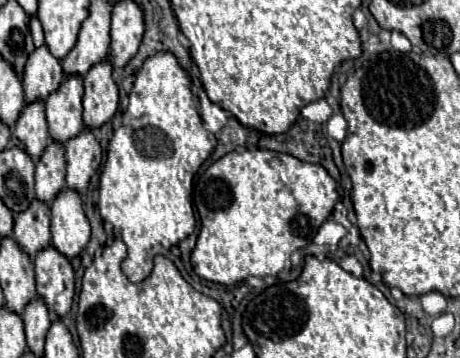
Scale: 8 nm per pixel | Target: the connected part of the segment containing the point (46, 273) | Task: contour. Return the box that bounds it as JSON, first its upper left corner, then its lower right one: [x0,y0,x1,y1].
[35,246,75,320]

